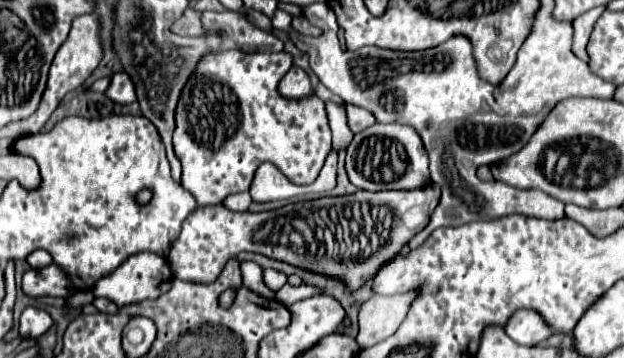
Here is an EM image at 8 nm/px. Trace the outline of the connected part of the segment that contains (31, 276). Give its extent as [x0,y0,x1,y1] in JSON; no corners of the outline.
[22,263,74,297]

